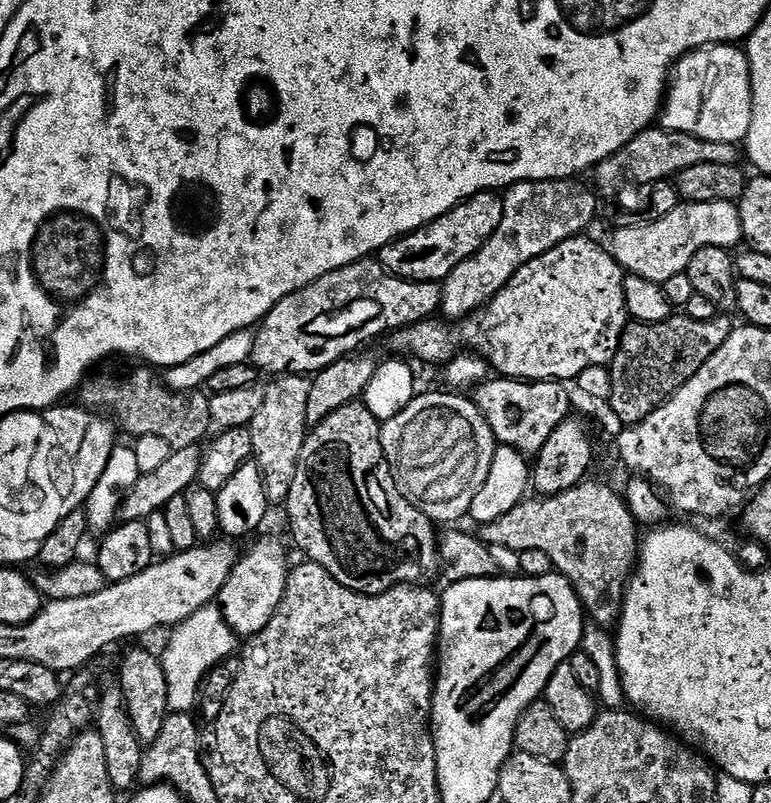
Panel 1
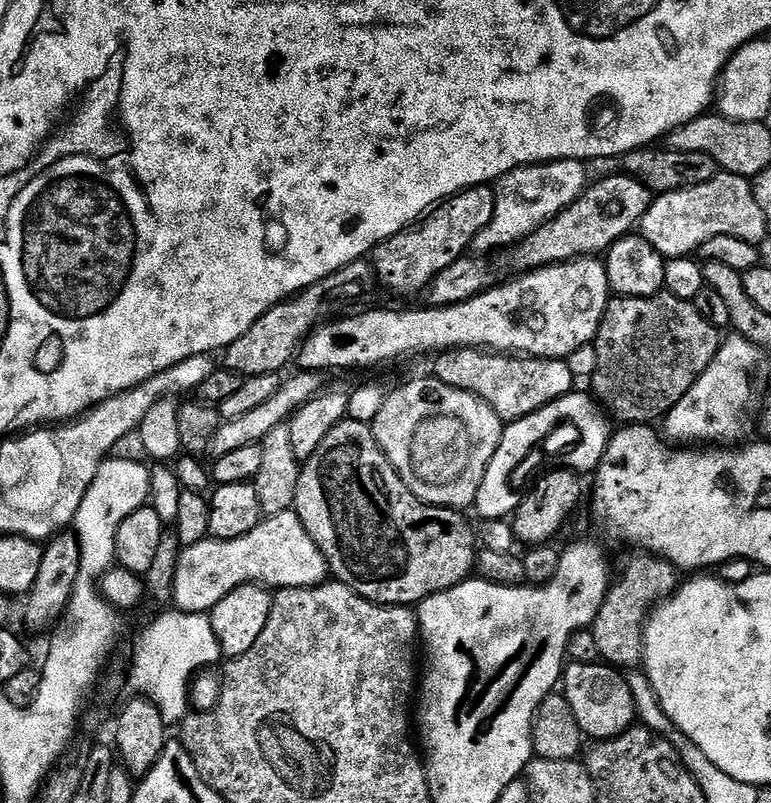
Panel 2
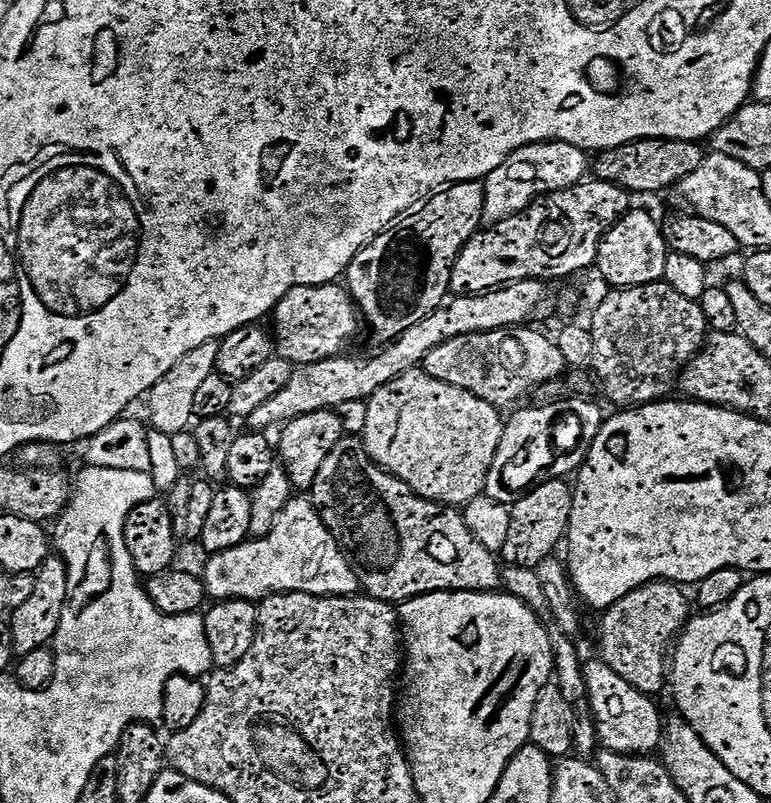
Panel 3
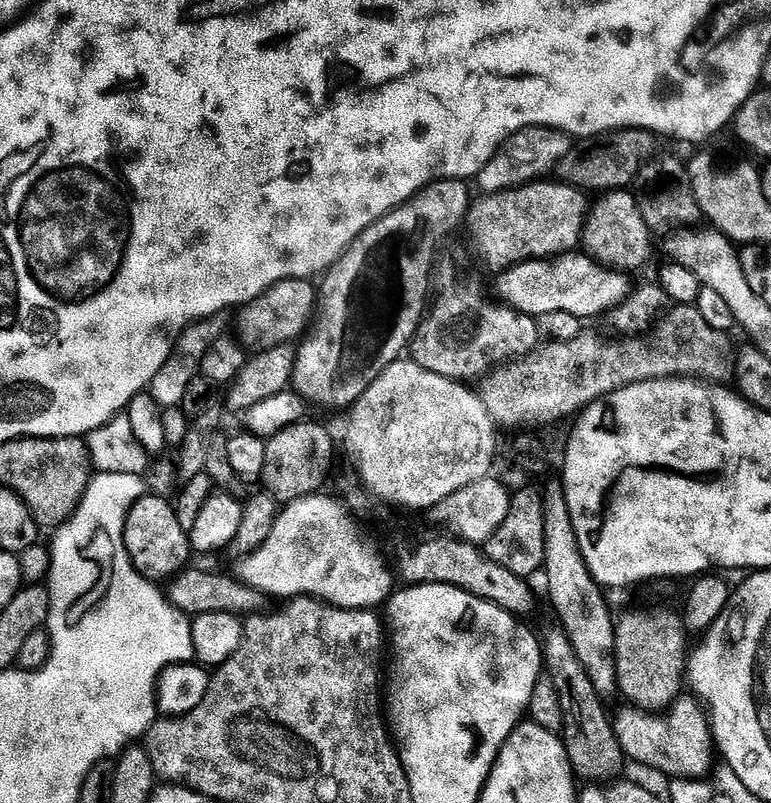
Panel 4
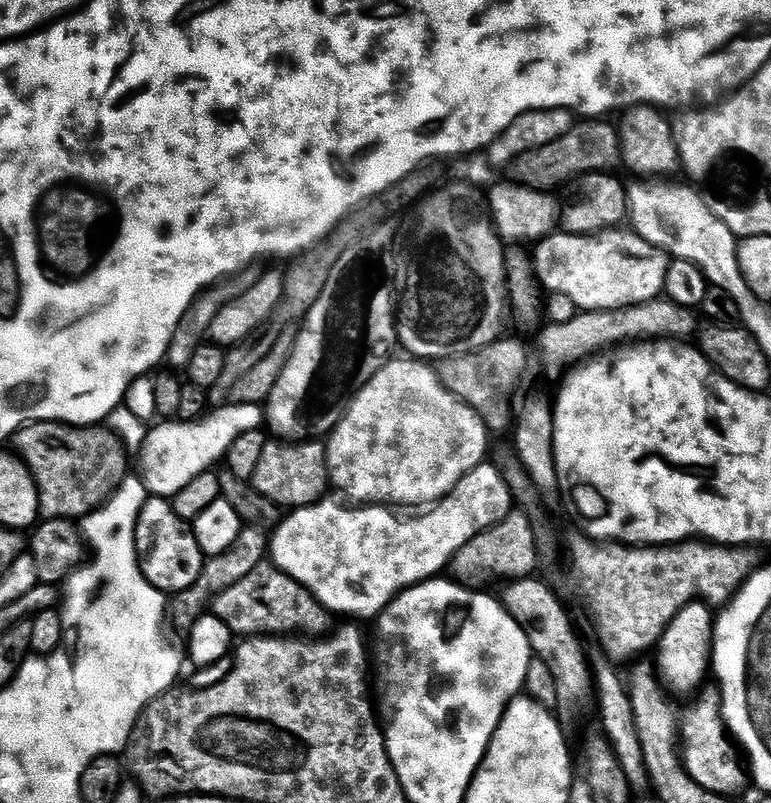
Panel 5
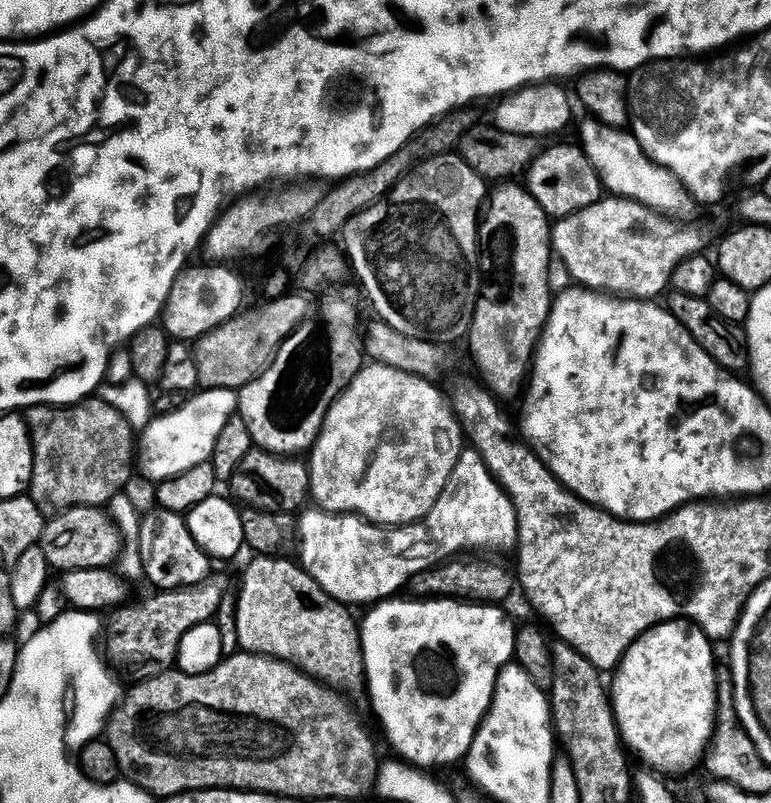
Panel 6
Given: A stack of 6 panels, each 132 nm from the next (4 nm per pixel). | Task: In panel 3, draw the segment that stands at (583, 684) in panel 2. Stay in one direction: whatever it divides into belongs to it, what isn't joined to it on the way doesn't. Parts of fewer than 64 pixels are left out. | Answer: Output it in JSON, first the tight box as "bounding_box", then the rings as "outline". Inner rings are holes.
{"bounding_box":[583,658,665,756],"outline":[[[595,658],[583,665],[584,685],[588,691],[588,710],[592,721],[596,723],[597,741],[609,752],[621,752],[627,756],[647,756],[661,747],[665,738],[665,717],[660,716],[660,708],[653,697],[644,692],[634,690],[624,678],[618,678],[614,670],[605,664],[603,659]]]}

